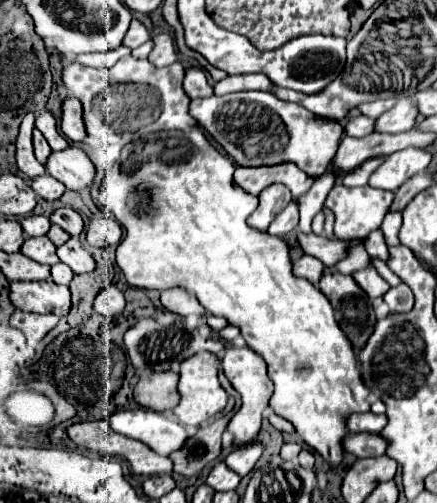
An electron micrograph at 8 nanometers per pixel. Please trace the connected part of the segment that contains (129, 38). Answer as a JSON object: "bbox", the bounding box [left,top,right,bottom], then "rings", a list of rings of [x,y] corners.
{"bbox":[123,19,151,49],"rings":[[[133,19],[133,21],[131,21],[129,31],[127,31],[125,39],[123,39],[123,45],[125,45],[125,47],[129,47],[129,49],[135,49],[135,47],[143,45],[149,37],[151,37],[151,35],[149,35],[149,31],[145,29],[145,25],[143,25],[141,21]]]}

